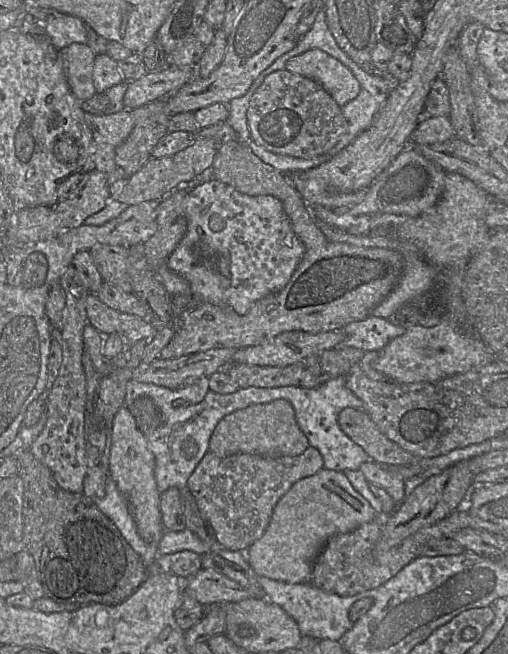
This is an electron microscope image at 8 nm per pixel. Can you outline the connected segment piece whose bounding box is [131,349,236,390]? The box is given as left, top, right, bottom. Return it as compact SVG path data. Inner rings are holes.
M213 349L176 359L156 359L150 364L141 362L131 380L176 390L230 366L235 350Z

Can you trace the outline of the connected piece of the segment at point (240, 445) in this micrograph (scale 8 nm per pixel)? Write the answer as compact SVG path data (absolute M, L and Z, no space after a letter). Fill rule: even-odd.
M284 399L253 404L224 416L216 425L209 440L209 452L218 457L237 453L267 457L298 456L308 447L309 442L297 425L294 410Z

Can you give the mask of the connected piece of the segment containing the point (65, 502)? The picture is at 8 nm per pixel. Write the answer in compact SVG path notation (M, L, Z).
M29 449L20 450L15 458L17 475L24 483L24 547L34 558L36 577L41 582L45 595L57 602L81 605L94 603L117 605L129 598L146 579L148 568L117 526L83 492L72 493L62 489L51 470Z

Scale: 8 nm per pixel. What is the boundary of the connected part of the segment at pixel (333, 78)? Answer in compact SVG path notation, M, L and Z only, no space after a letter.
M317 49L292 57L285 69L317 82L339 106L354 99L360 85L351 71L340 61Z

